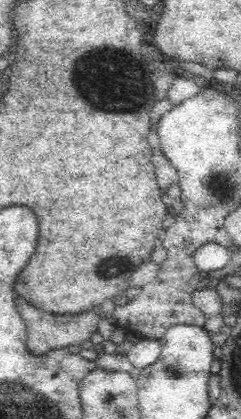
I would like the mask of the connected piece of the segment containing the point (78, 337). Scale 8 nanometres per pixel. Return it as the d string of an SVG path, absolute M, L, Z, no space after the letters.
M20 296L16 298L16 306L18 306L18 312L22 314L22 318L26 322L26 330L28 330L28 342L26 344L33 355L42 355L52 349L70 348L72 345L79 346L97 332L99 317L92 310L79 313L52 314L34 308L32 304L28 304Z

